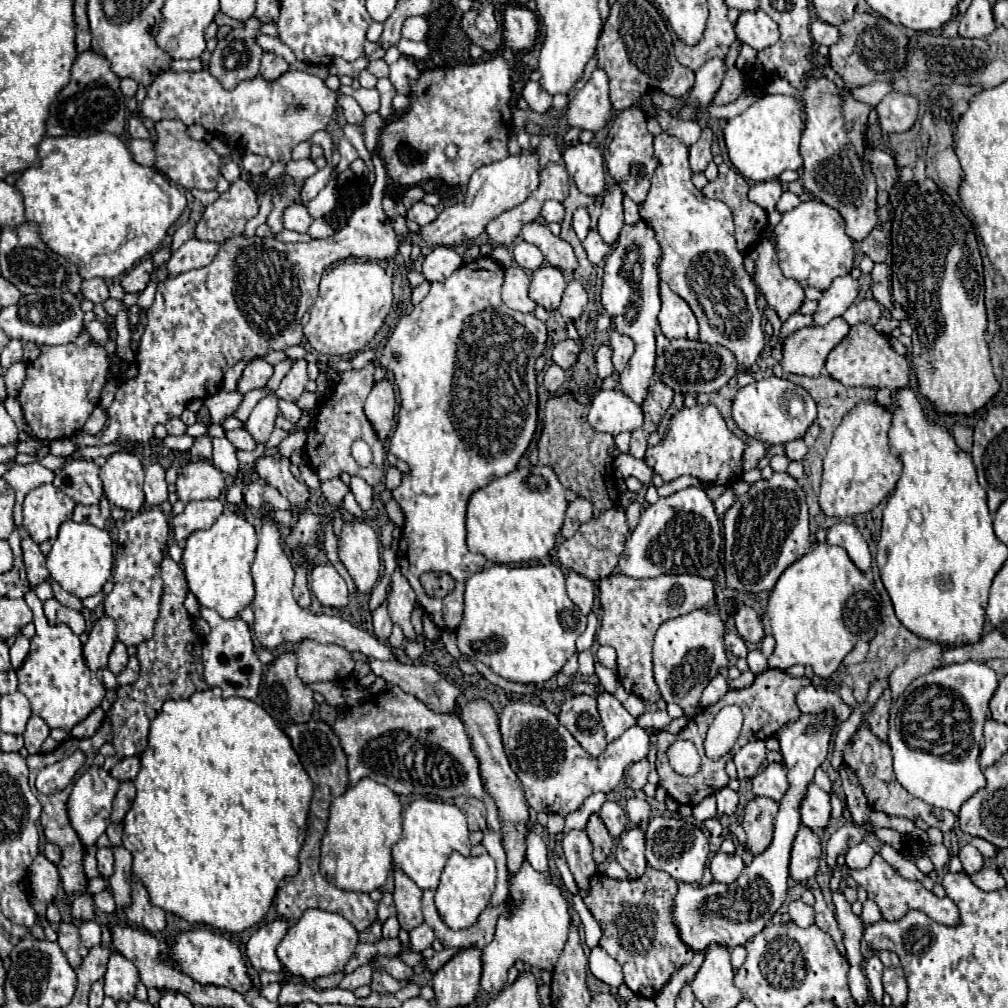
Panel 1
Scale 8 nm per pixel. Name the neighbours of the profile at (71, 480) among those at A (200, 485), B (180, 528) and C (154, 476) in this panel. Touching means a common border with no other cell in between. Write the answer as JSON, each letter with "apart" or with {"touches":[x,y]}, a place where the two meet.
{"A":"apart","B":"apart","C":"apart"}

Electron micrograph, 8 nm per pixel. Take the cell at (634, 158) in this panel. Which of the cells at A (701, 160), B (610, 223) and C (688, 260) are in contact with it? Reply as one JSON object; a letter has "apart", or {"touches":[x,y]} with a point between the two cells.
{"A":"apart","B":{"touches":[620,188]},"C":{"touches":[655,170]}}

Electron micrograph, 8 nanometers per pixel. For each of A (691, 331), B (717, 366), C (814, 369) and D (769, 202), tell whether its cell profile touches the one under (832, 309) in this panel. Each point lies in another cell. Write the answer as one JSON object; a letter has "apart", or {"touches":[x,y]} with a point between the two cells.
{"A":"apart","B":"apart","C":{"touches":[828,322]},"D":"apart"}

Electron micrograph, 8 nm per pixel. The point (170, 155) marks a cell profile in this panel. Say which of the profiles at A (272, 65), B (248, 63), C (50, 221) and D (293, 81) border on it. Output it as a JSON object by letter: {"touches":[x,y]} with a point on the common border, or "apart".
{"A":"apart","B":"apart","C":{"touches":[167,178]},"D":{"touches":[173,119]}}

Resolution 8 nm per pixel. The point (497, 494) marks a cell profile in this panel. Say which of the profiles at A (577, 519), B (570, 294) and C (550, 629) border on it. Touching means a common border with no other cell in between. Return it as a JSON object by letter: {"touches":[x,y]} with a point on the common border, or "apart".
{"A":{"touches":[564,517]},"B":"apart","C":{"touches":[515,564]}}

